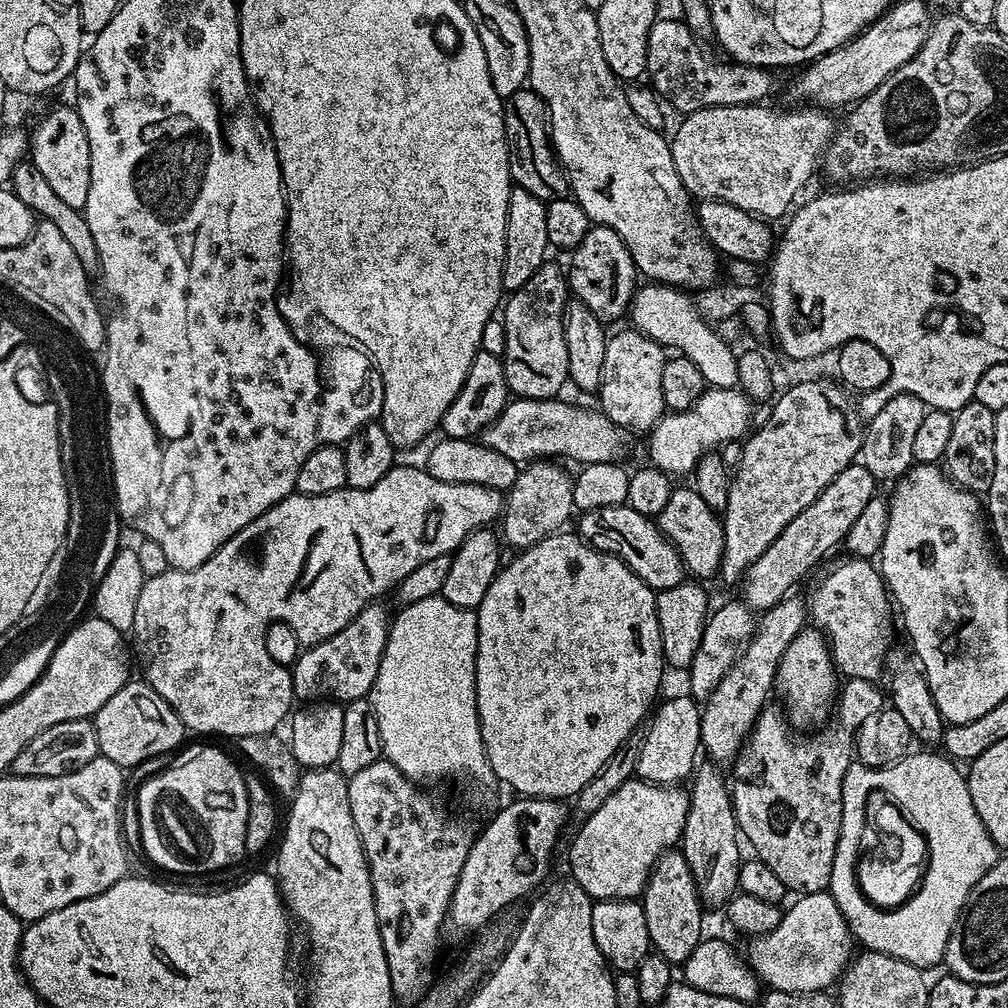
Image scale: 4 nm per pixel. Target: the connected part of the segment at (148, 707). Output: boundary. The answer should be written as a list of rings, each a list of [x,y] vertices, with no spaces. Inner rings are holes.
[[[132,678],[126,683],[101,709],[94,715],[96,733],[98,734],[98,746],[100,755],[114,762],[120,768],[131,770],[135,764],[144,764],[155,756],[164,756],[172,752],[186,736],[186,729],[180,721],[178,714],[168,705],[163,698],[155,692],[143,679]]]

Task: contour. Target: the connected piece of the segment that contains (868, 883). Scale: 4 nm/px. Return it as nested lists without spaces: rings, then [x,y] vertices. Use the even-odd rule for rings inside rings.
[[[882,802],[872,814],[872,824],[878,828],[884,840],[880,850],[887,860],[861,859],[858,866],[859,886],[869,903],[881,908],[894,908],[909,899],[919,885],[926,862],[927,848],[924,839],[911,823],[901,814],[899,807],[890,802]]]

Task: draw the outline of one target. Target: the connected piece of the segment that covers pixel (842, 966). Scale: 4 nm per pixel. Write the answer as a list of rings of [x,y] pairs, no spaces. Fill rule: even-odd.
[[[831,891],[805,892],[784,908],[784,917],[770,934],[747,941],[748,965],[761,985],[774,991],[822,992],[831,989],[854,959],[854,937]]]

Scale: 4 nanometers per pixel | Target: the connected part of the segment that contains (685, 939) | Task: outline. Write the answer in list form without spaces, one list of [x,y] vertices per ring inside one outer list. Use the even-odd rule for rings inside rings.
[[[669,850],[660,855],[656,865],[652,867],[652,873],[648,875],[642,903],[646,914],[646,930],[650,934],[655,955],[666,958],[666,962],[674,966],[684,965],[694,946],[700,944],[705,932],[704,916],[700,913],[702,901],[683,851]]]

